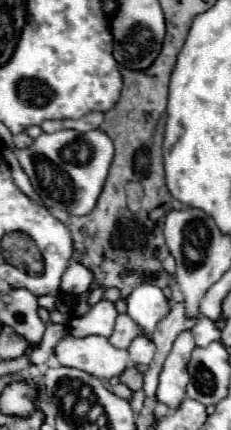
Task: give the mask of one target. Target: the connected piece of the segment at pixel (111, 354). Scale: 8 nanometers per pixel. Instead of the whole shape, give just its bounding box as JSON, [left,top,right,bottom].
[56,336,130,378]

